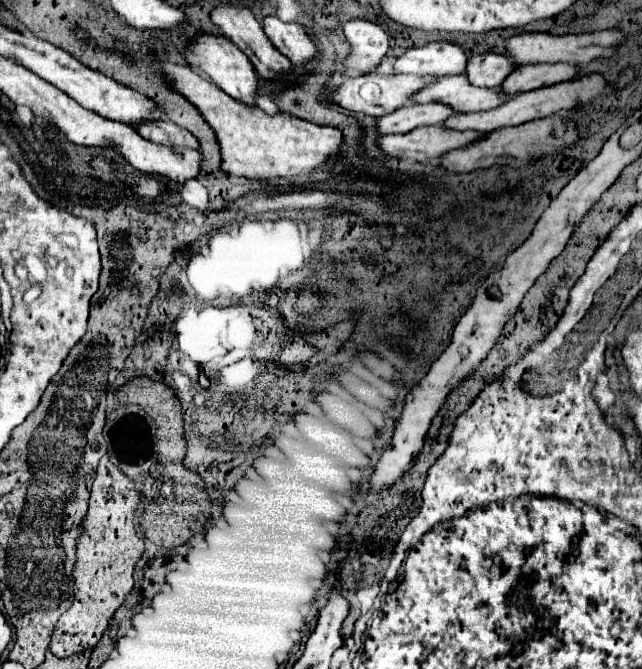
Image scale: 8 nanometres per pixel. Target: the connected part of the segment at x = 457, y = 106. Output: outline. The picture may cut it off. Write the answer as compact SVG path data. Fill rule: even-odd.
M465 74L445 76L411 96L415 104L439 102L449 106L453 112L481 112L489 108L497 108L501 102L509 100L509 96L497 96L497 88L473 88Z

